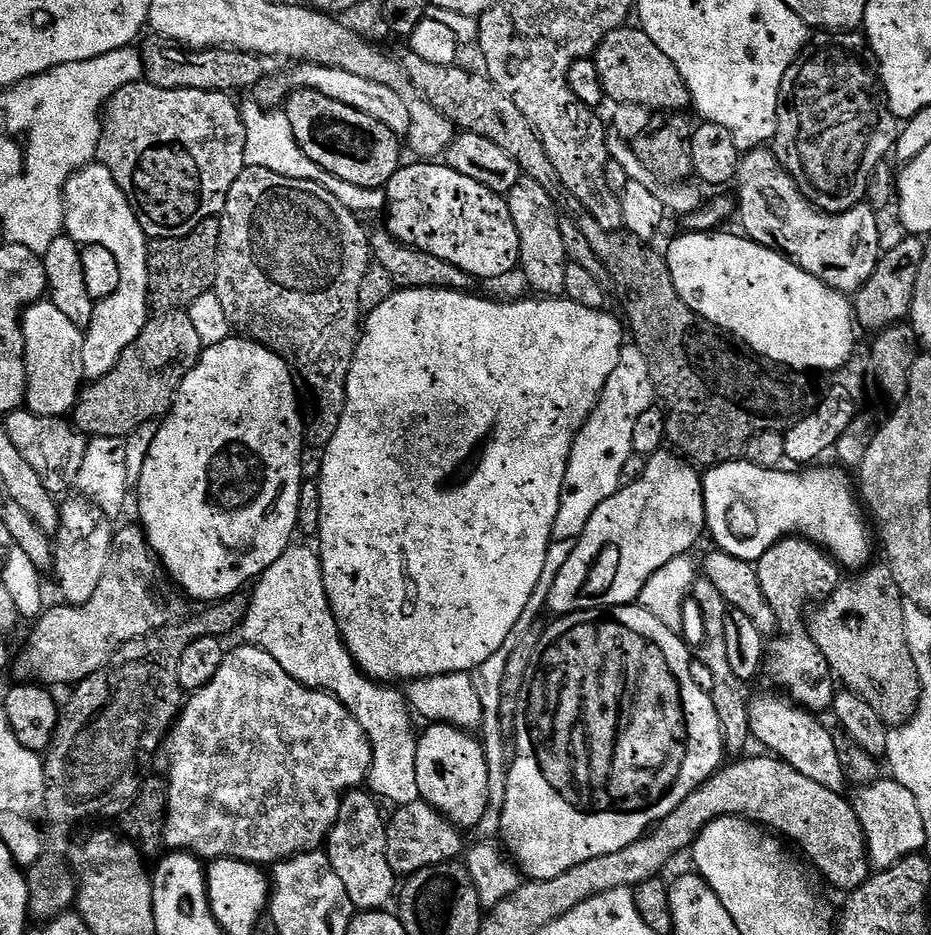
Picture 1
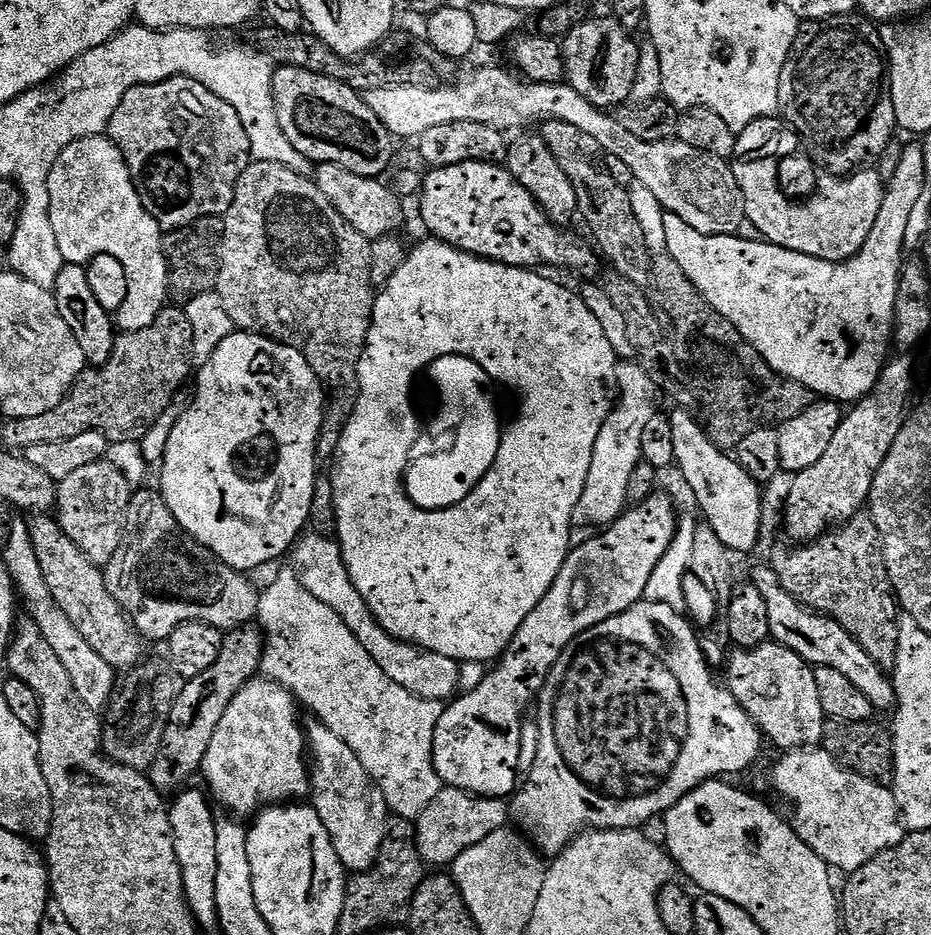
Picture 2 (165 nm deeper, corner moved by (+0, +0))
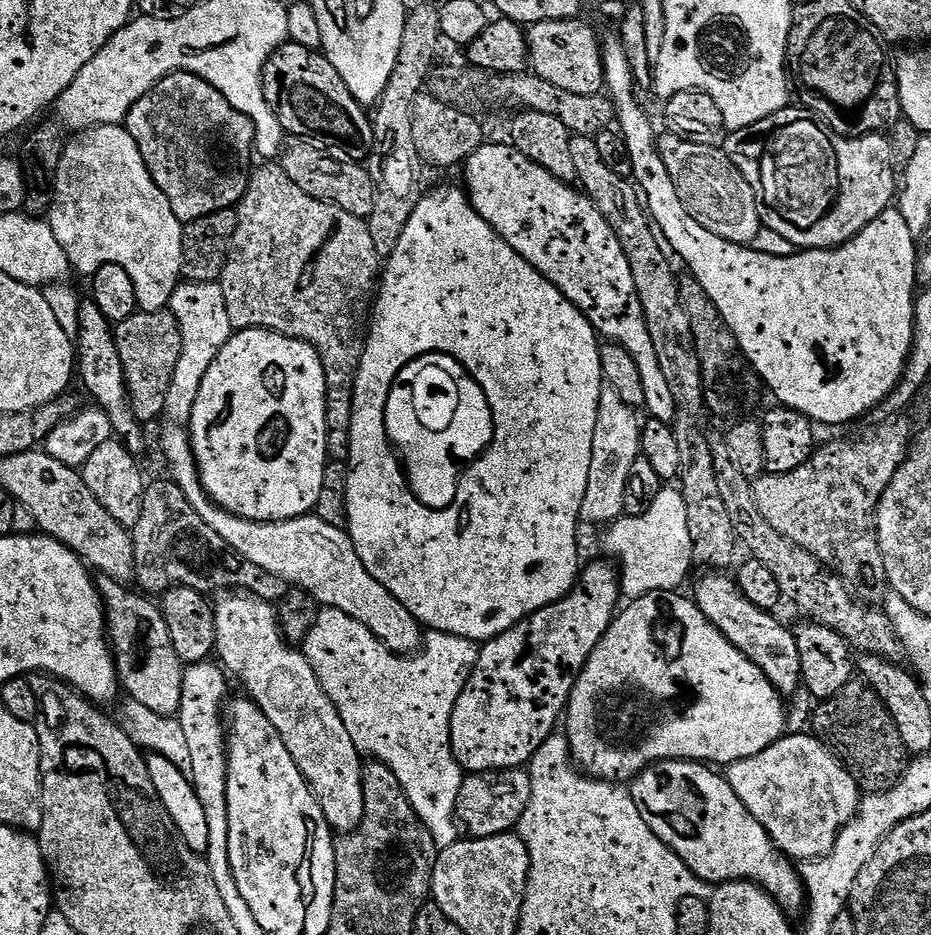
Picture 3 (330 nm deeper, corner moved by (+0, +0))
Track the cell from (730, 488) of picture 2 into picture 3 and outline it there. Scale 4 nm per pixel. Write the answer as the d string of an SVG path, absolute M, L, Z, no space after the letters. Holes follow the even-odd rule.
M484 143L474 155L463 165L463 187L474 210L492 229L498 233L534 270L542 273L554 287L569 300L576 309L592 323L592 329L605 341L622 346L634 358L638 366L638 374L642 374L642 390L646 390L644 408L647 415L658 422L670 425L676 423L676 403L674 393L666 383L666 374L662 374L662 366L658 362L658 354L654 351L654 338L650 338L650 330L646 326L646 318L642 310L642 302L638 298L638 290L634 286L634 274L630 270L630 262L626 258L626 250L622 250L622 242L618 242L618 234L606 222L602 210L579 187L567 180L554 178L550 170L538 166L526 154L522 154L511 143Z

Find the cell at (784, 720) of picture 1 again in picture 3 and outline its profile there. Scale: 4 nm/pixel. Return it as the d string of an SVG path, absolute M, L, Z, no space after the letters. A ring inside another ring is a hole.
M708 572L704 574L693 597L696 605L702 610L708 621L744 654L767 676L767 680L775 686L777 692L789 698L802 684L800 652L794 632L789 630L773 613L763 611L754 606L736 584L735 579L724 572Z

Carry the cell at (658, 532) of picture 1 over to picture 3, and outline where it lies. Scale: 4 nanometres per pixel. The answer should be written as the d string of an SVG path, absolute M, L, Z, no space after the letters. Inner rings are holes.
M611 563L608 564L592 564L589 568L587 565L581 571L579 580L562 599L539 608L479 649L475 657L476 665L472 673L470 668L464 689L456 696L450 722L452 752L465 773L506 772L513 768L524 768L527 760L535 752L537 755L547 740L553 739L555 732L552 731L565 715L568 696L586 666L588 655L596 649L618 615L618 605L622 600L620 574Z

